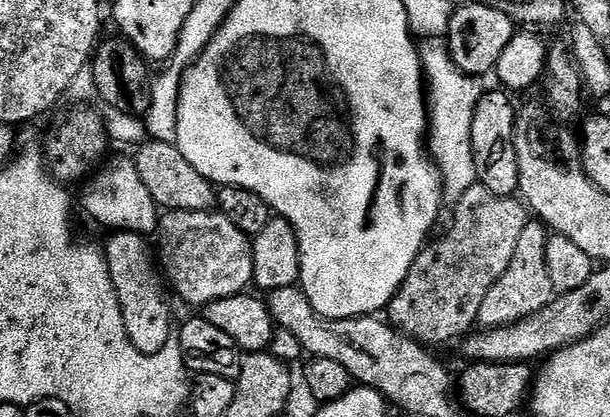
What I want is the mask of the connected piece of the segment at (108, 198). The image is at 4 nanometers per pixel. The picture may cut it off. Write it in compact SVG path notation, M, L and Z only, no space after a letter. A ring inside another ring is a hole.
M118 158L112 162L107 161L84 185L82 204L87 214L98 223L116 232L132 232L143 236L153 235L157 231L160 208L142 182L133 159Z

